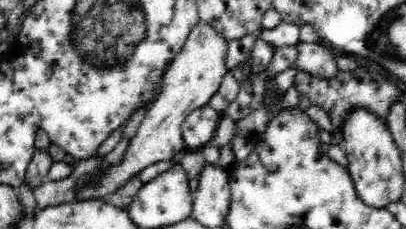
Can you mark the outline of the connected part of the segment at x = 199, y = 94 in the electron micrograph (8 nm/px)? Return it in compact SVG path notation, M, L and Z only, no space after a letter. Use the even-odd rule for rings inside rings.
M204 22L194 25L187 36L180 52L172 58L171 63L163 73L162 86L156 98L151 102L150 109L146 112L144 119L136 135L130 139L125 156L119 164L111 165L104 171L100 170L87 179L82 187L73 190L70 201L88 202L88 200L106 201L126 186L128 180L138 175L144 168L157 164L158 162L172 162L186 147L183 142L182 124L186 117L197 108L208 105L208 100L215 92L218 92L222 78L228 72L224 63L226 54L226 42L216 29Z

